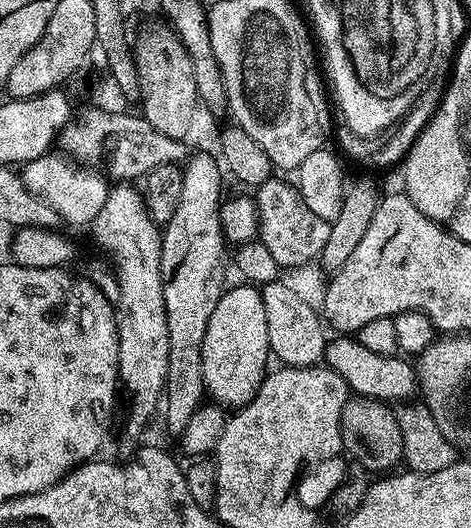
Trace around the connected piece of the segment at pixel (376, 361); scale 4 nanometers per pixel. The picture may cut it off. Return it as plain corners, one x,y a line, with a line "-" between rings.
338,334
327,339
321,359
324,361
325,367
331,368
333,372
340,374
340,378
344,378
344,382
350,387
351,393
370,396
374,400
383,402
398,402
413,397
410,396
412,394
415,395
416,368
411,361
410,364
406,361
409,359
398,354
393,356
372,354
372,350
360,346
360,342
353,335

